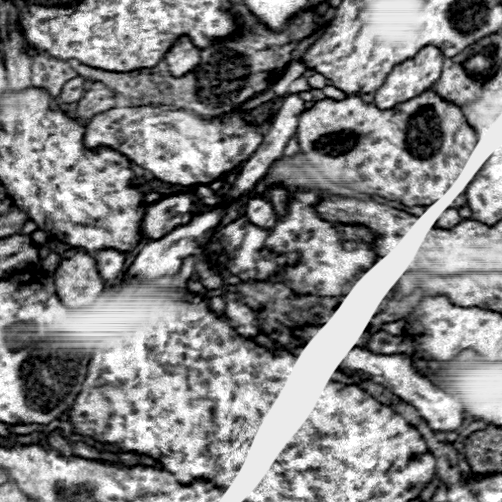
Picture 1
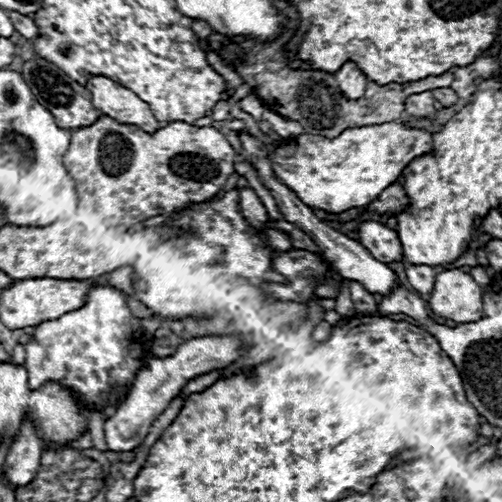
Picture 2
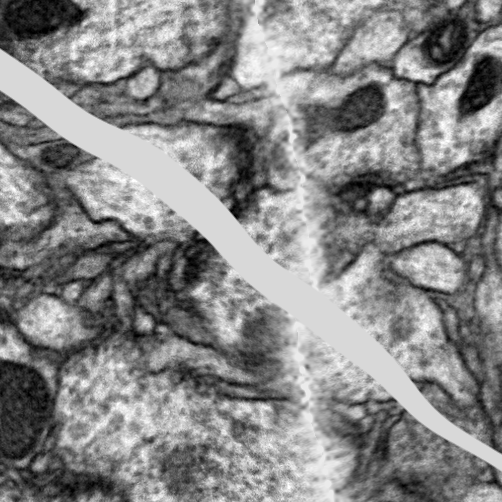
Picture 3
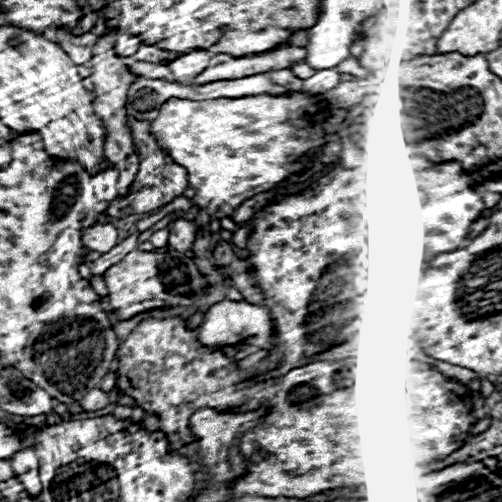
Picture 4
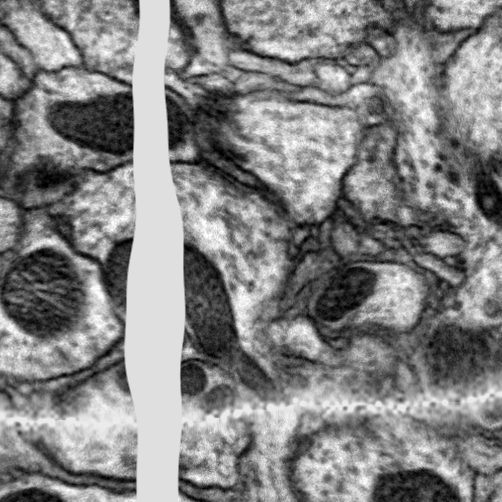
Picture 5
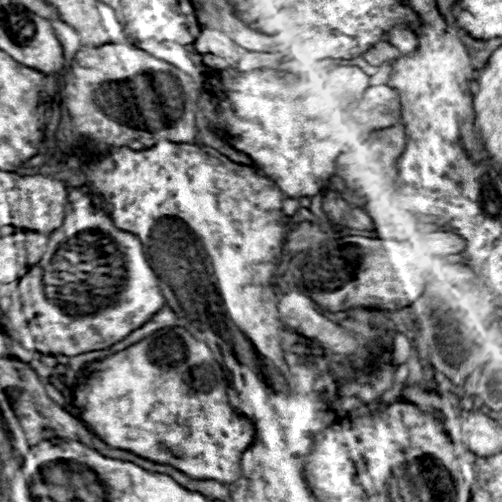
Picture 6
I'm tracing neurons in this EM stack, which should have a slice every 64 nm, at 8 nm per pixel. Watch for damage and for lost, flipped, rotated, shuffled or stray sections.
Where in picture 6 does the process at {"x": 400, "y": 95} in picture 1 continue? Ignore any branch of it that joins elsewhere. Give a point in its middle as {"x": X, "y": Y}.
{"x": 94, "y": 22}

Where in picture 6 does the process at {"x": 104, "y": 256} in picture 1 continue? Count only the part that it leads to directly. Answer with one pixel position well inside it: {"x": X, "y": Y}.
{"x": 357, "y": 220}

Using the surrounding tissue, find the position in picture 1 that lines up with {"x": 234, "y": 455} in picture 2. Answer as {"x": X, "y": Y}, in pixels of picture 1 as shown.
{"x": 336, "y": 450}

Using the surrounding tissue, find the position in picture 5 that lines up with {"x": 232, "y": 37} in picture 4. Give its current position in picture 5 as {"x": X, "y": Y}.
{"x": 295, "y": 45}

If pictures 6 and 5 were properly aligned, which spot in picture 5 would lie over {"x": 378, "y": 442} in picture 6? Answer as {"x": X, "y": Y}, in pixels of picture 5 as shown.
{"x": 366, "y": 452}

